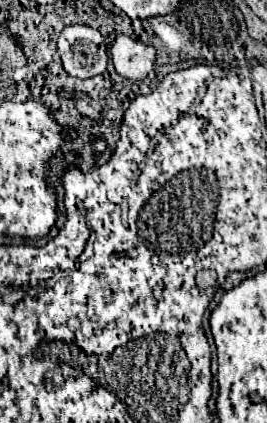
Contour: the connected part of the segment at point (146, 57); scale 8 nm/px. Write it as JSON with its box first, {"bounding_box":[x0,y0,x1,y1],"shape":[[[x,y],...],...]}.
{"bounding_box":[111,34,155,82],"shape":[[[117,34],[111,46],[111,60],[119,76],[137,82],[153,72],[155,48],[127,34]]]}

